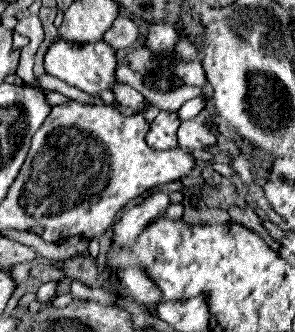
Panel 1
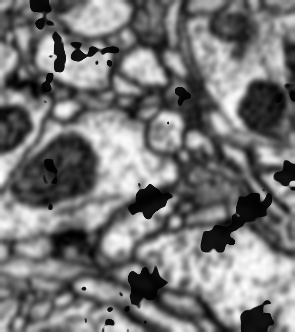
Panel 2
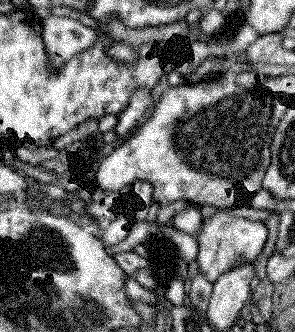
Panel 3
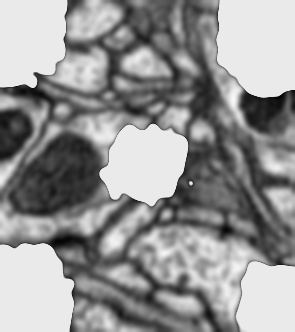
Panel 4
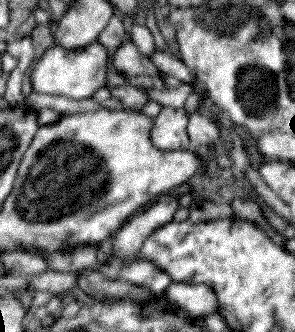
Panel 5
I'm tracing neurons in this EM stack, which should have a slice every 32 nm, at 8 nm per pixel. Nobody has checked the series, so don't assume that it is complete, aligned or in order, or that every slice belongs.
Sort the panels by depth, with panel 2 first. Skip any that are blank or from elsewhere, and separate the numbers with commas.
2, 4, 5, 1, 3

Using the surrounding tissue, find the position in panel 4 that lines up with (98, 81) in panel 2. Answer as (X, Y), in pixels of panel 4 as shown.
(95, 82)

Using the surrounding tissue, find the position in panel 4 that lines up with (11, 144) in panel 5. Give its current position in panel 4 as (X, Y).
(24, 130)

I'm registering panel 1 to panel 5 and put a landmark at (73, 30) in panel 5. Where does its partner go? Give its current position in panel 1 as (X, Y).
(77, 21)

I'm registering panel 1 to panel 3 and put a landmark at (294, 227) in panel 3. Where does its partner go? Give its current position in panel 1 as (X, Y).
(21, 61)

